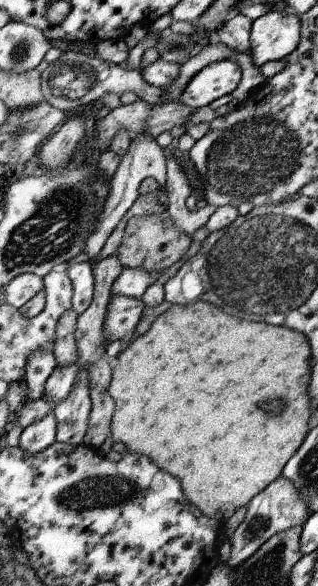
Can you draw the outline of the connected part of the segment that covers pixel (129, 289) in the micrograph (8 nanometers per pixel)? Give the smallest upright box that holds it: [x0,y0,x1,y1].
[111,268,161,298]

